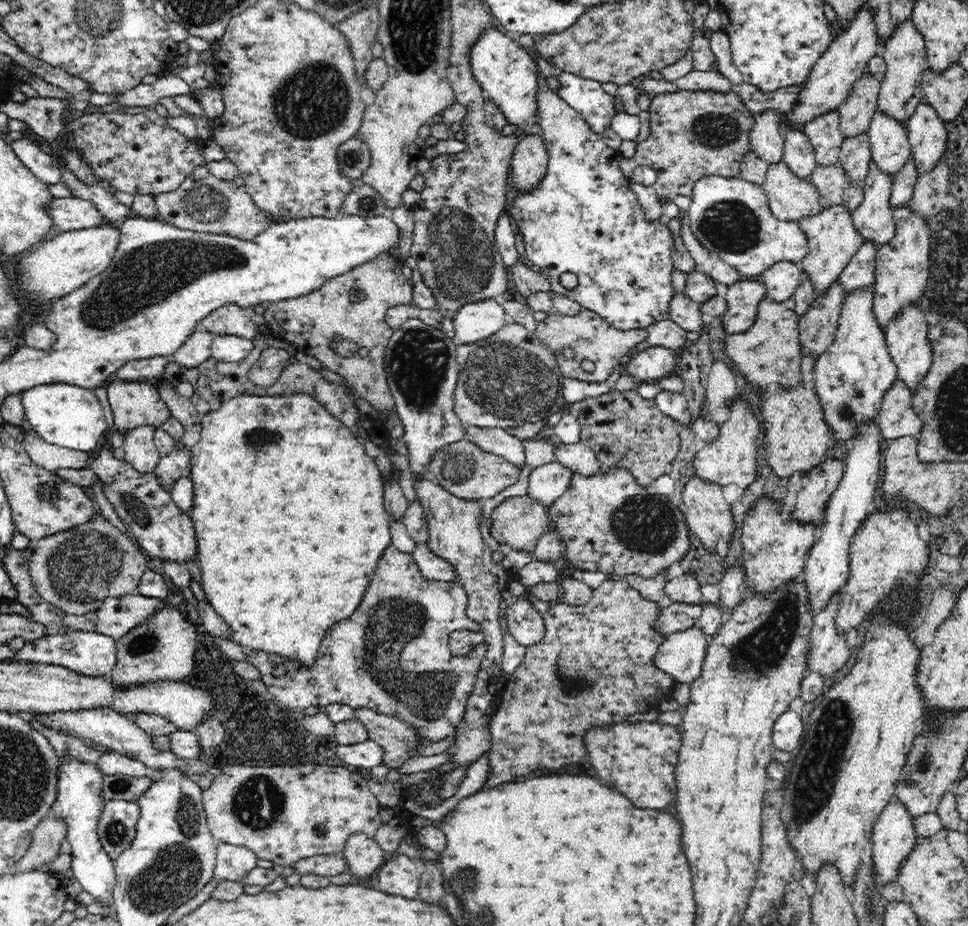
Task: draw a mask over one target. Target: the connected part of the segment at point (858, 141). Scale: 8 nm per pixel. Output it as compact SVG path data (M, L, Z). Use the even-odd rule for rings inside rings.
M863 132L858 137L844 138L838 164L843 166L844 173L856 189L861 188L868 174L870 161L870 140L867 132Z

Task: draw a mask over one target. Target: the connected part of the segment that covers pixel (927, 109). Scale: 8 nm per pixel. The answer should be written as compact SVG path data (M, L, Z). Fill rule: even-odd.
M924 100L919 102L915 114L905 122L911 156L913 164L916 165L918 175L931 172L931 170L935 168L936 163L940 161L940 157L944 154L946 144L948 144L945 124L946 123L942 122L941 119L937 117L937 114L934 113L934 108L925 104Z

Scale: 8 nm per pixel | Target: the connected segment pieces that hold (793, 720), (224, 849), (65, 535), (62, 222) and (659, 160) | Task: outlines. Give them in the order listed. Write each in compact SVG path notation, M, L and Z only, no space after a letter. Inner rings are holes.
M786 710L784 714L778 716L774 722L772 730L773 748L784 750L784 752L794 752L796 746L800 746L804 737L804 722L801 716L794 711Z
M219 843L217 846L215 878L218 881L242 881L250 870L257 867L257 860L255 851L246 846Z
M97 510L95 520L87 525L60 532L33 543L29 558L32 584L40 597L61 611L78 616L98 610L108 598L122 598L138 593L138 585L146 567L146 554L128 533L120 532Z
M74 196L52 197L50 217L58 232L83 229L102 225L103 215L93 202Z
M678 90L651 96L650 134L646 140L637 143L634 159L638 167L650 167L657 175L653 184L661 202L670 201L678 194L691 196L696 181L702 177L718 175L739 177L742 157L749 151L749 138L755 124L755 114L748 111L740 95L735 91Z

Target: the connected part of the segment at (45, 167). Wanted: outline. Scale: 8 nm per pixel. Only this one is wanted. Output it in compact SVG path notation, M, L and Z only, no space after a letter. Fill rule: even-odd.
M24 136L12 142L16 156L45 184L56 184L62 180L61 168L51 153L41 143Z

